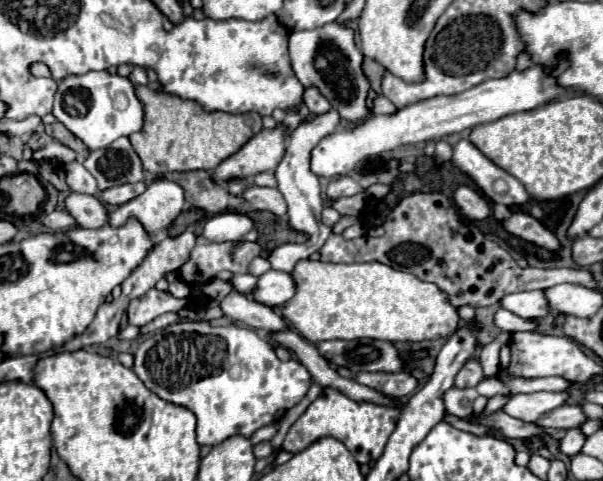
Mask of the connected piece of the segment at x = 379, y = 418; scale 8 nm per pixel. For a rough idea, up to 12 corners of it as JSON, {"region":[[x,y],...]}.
{"region":[[323,394],[289,428],[281,448],[305,450],[323,436],[359,464],[379,460],[397,406]]}

